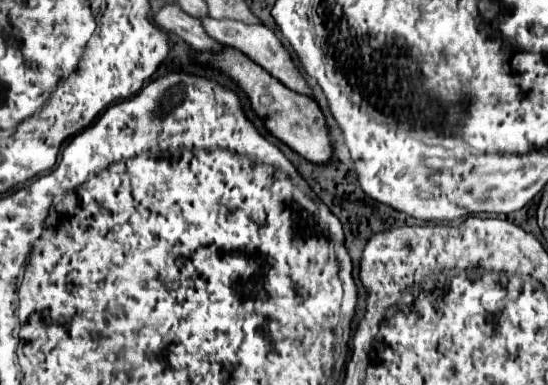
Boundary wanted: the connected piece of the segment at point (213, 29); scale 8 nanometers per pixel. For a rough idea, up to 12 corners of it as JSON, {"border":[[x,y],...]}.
{"border":[[199,17],[205,33],[245,53],[285,87],[311,95],[265,25]]}

